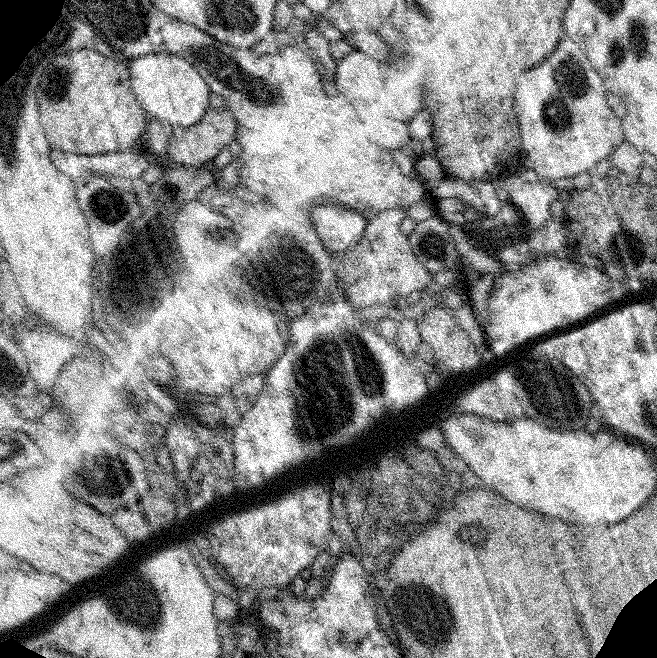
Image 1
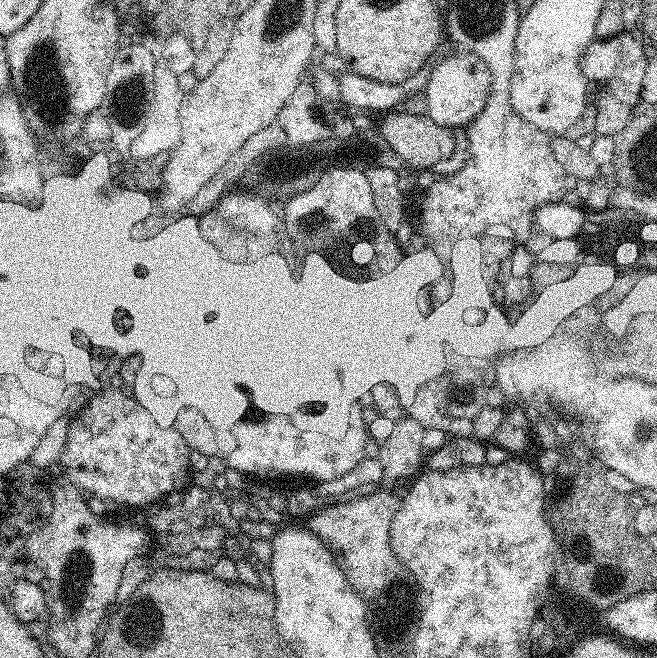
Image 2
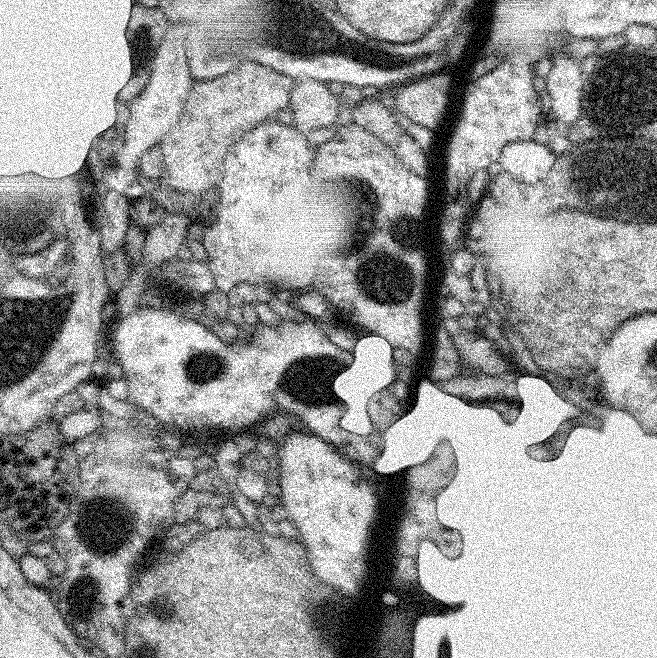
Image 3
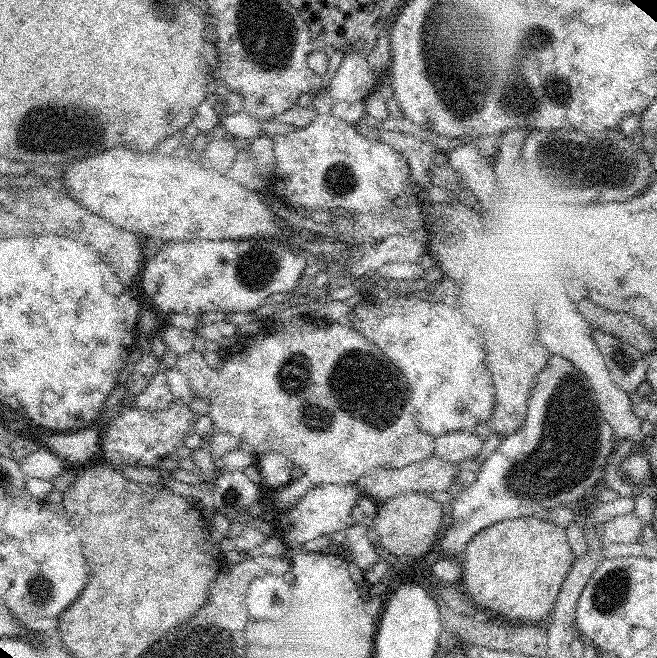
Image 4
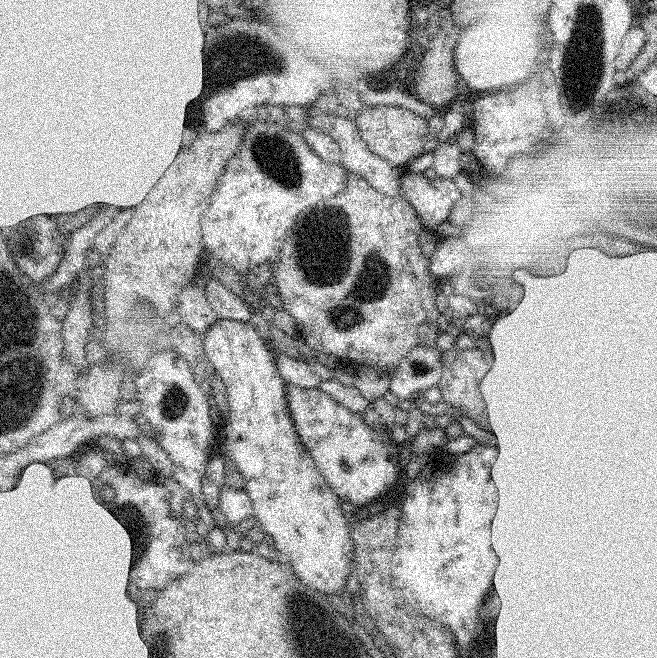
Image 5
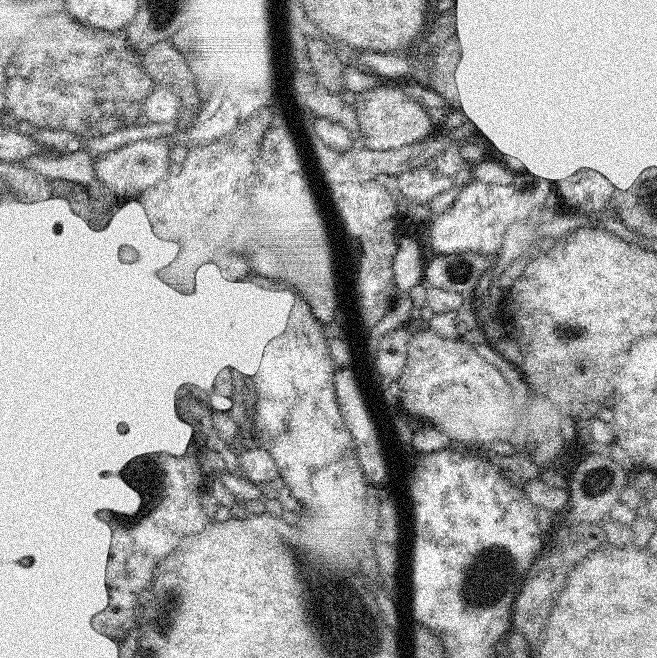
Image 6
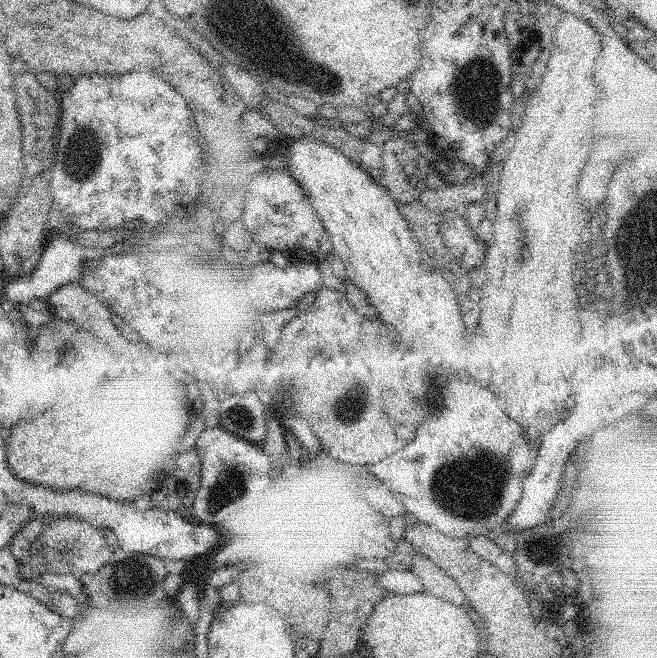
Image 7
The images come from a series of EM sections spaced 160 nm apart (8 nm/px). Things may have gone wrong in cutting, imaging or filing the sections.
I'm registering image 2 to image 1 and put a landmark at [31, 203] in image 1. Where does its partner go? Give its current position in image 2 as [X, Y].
[276, 40]

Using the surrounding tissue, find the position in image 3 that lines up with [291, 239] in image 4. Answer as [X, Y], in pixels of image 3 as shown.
[274, 376]

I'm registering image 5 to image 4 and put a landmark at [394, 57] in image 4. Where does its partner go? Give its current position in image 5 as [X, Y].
[51, 435]

